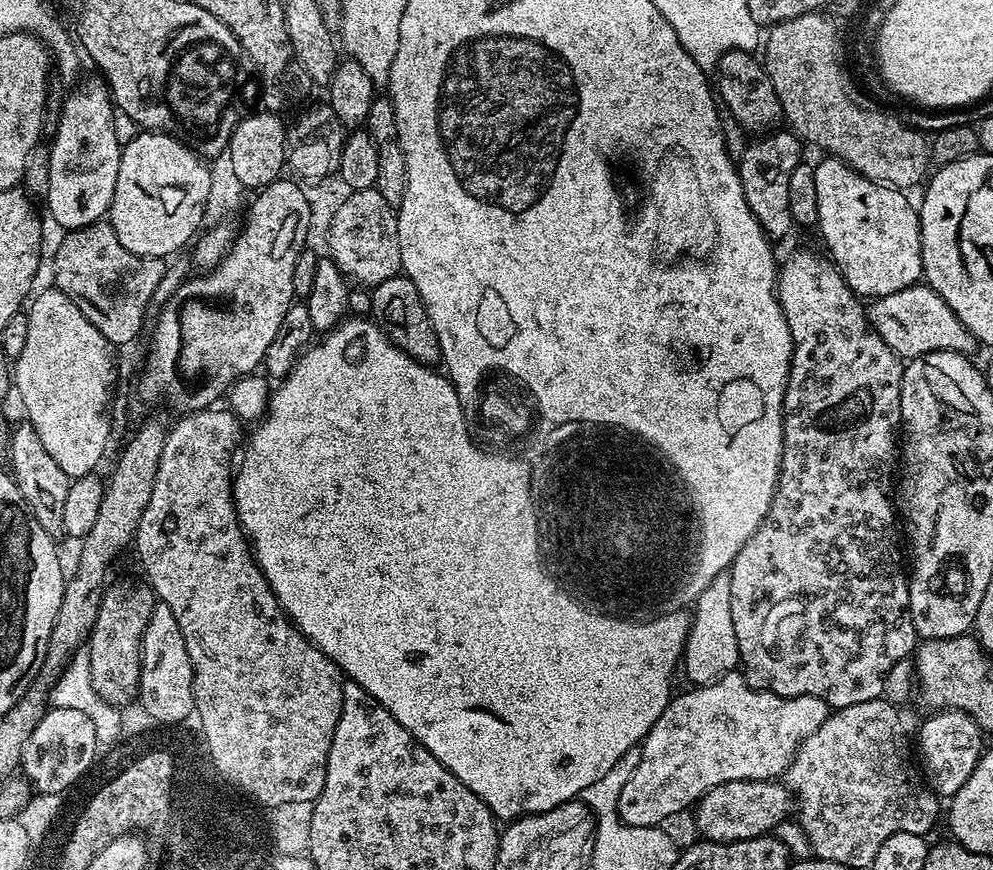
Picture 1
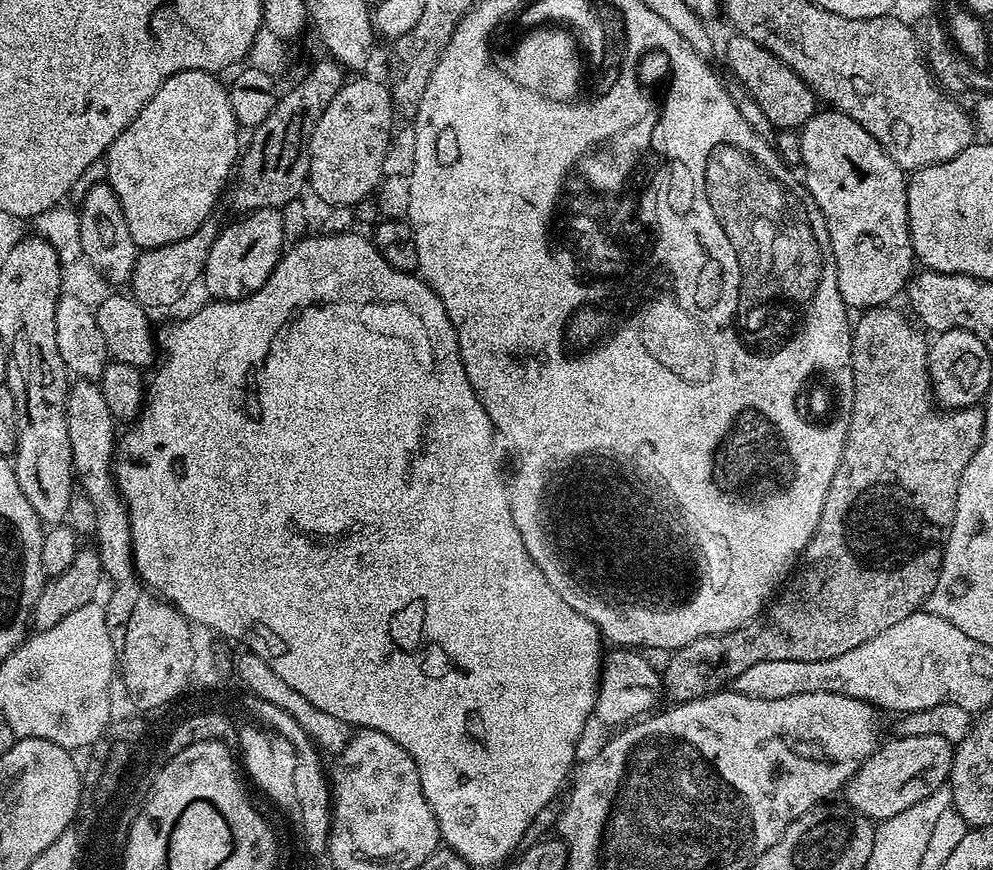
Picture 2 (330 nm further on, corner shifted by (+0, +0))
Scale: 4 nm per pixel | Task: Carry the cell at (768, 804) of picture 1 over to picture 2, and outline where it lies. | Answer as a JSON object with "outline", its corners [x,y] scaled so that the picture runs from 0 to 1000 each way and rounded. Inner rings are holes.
{"outline":[[[924,844],[923,846],[903,845],[902,851],[894,851],[883,859],[882,866],[864,884],[848,907],[853,928],[859,933],[874,939],[879,945],[895,943],[900,936],[908,936],[920,926],[920,922],[928,922],[941,913],[941,908],[952,905],[959,890],[959,866],[961,856],[953,848],[945,848],[945,844]]]}

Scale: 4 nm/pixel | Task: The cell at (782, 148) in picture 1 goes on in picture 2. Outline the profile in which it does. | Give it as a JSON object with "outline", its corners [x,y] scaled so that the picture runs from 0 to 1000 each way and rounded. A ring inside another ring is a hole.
{"outline":[[[737,39],[733,52],[729,55],[729,64],[733,68],[733,78],[742,87],[744,100],[757,109],[774,136],[778,145],[805,149],[810,146],[816,134],[824,128],[822,109],[816,99],[796,76],[792,76],[775,57],[763,53],[763,48],[755,48],[755,44],[744,39]]]}

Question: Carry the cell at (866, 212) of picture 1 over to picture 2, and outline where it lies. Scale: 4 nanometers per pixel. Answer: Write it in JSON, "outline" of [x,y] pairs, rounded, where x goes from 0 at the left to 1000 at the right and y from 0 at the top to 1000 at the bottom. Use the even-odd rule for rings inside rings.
{"outline":[[[841,126],[823,128],[822,132],[816,134],[810,141],[810,146],[805,148],[805,153],[806,162],[808,163],[808,211],[814,224],[820,228],[820,232],[832,255],[832,266],[836,269],[836,283],[838,284],[840,301],[842,302],[844,333],[848,338],[848,347],[856,356],[873,356],[897,351],[901,346],[898,344],[905,336],[907,339],[911,334],[912,328],[920,313],[920,307],[918,308],[918,303],[920,305],[918,270],[914,263],[914,214],[910,194],[904,192],[894,180],[892,172],[888,172],[888,168],[884,168],[884,163],[880,163],[880,159],[876,159],[876,154],[872,154],[872,149],[868,149],[868,145],[864,145],[864,140],[860,140],[860,136],[856,136],[847,129]]]}

